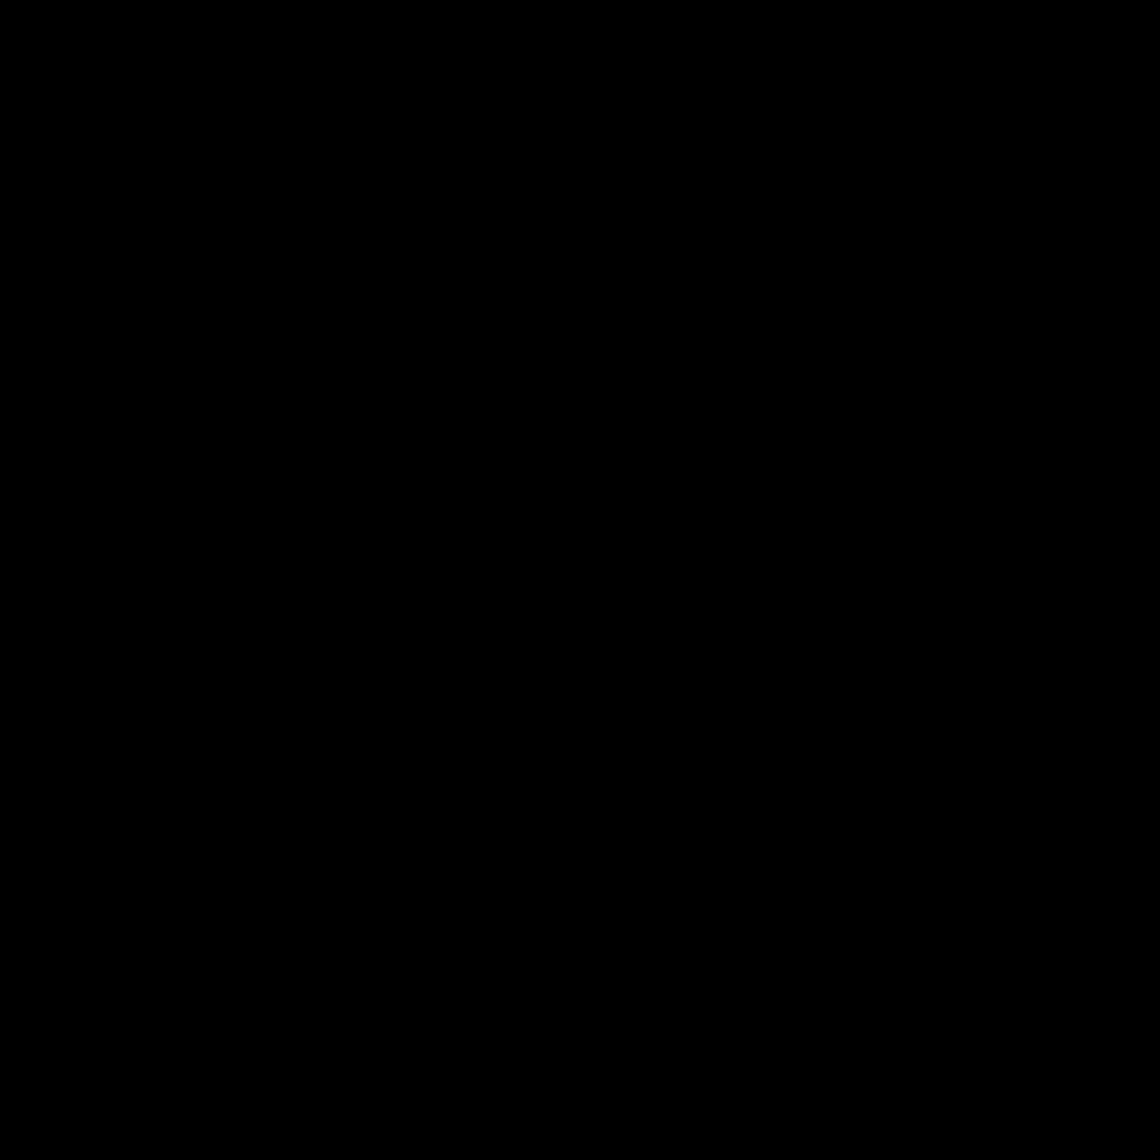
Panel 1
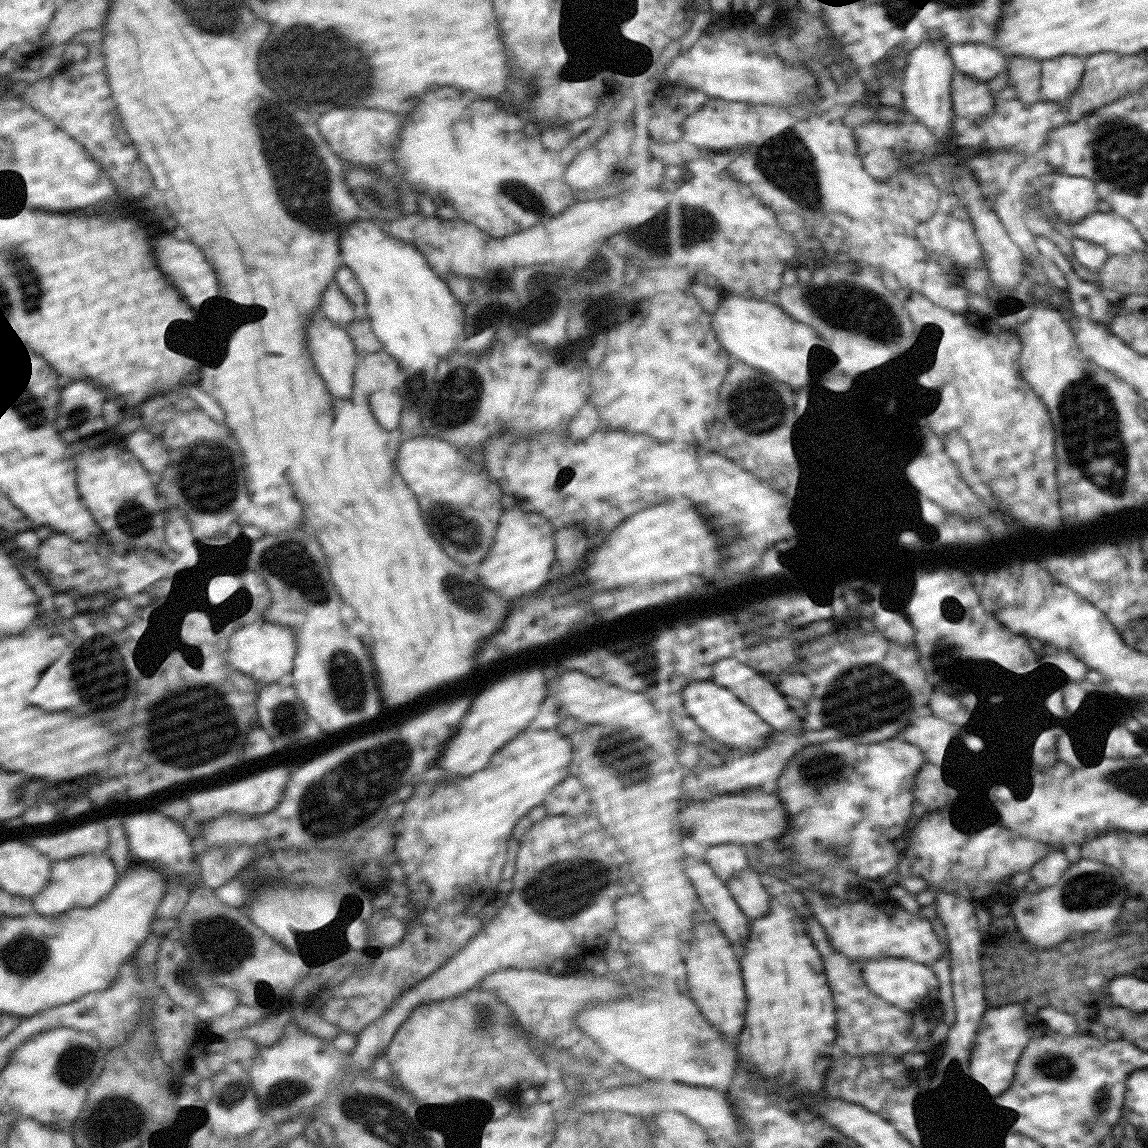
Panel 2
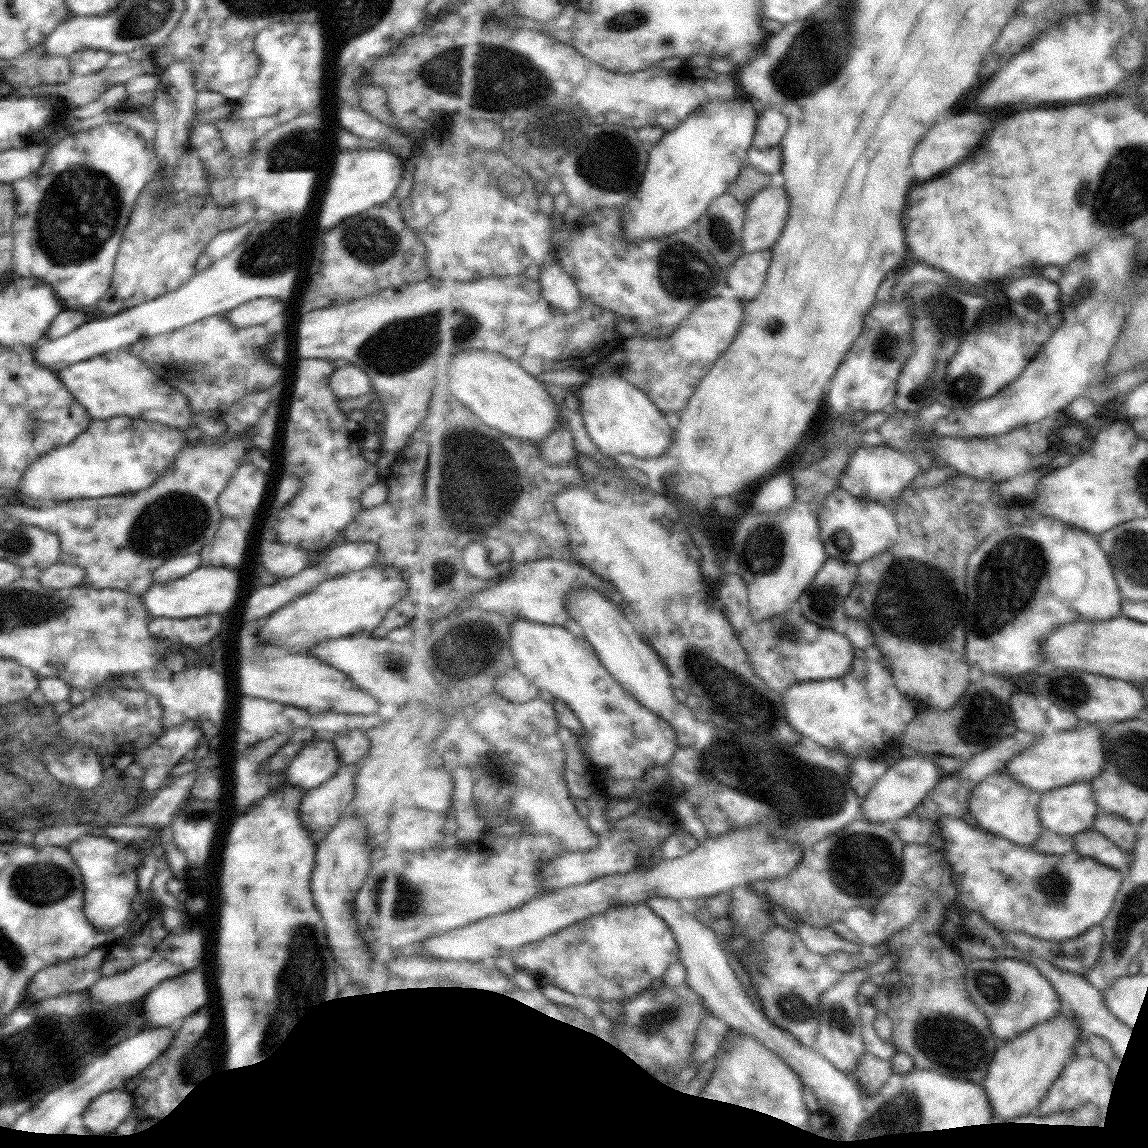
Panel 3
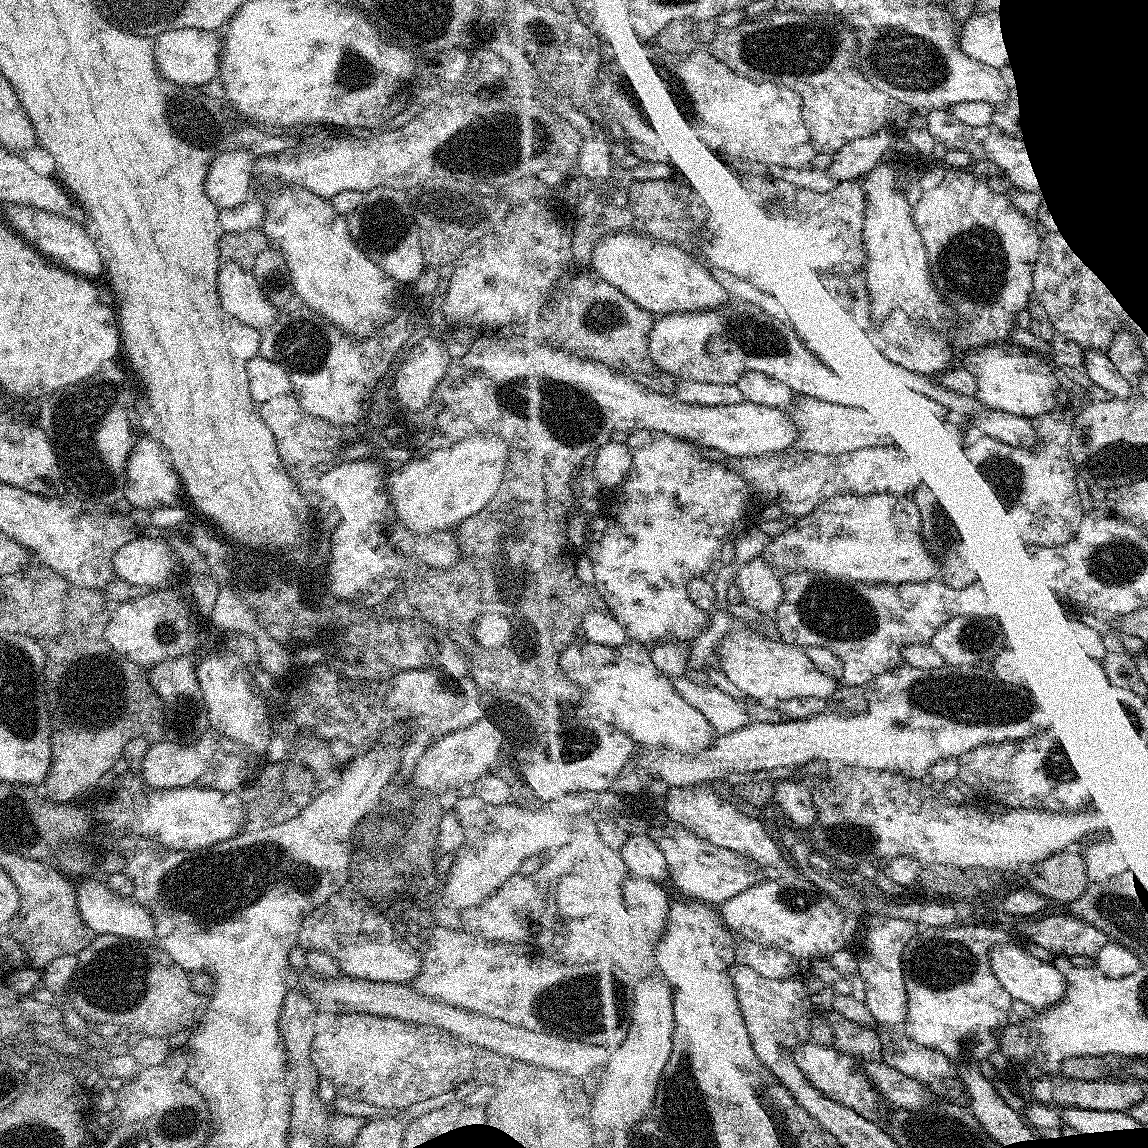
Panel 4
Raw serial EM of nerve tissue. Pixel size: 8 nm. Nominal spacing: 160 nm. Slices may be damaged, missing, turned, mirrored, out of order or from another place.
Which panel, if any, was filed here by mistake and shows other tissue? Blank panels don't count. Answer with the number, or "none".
none

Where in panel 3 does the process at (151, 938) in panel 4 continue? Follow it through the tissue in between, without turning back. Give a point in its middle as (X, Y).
(901, 790)

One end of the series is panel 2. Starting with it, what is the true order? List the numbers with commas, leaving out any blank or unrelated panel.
2, 3, 4

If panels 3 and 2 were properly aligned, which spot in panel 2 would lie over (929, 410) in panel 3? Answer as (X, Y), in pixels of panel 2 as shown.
(166, 545)

